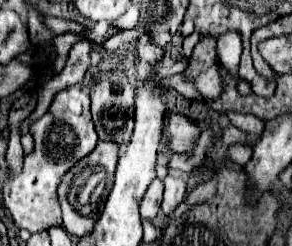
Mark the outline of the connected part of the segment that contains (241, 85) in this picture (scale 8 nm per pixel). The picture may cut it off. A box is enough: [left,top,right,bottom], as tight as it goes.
[216,31,250,93]

